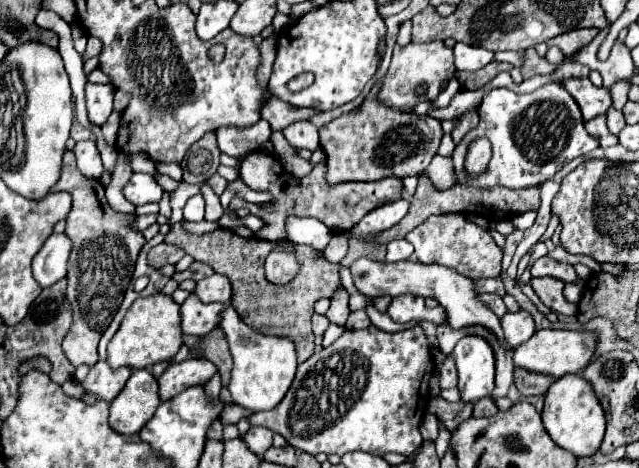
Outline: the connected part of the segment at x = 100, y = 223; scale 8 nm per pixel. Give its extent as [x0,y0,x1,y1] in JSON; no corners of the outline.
[55,151,145,367]

